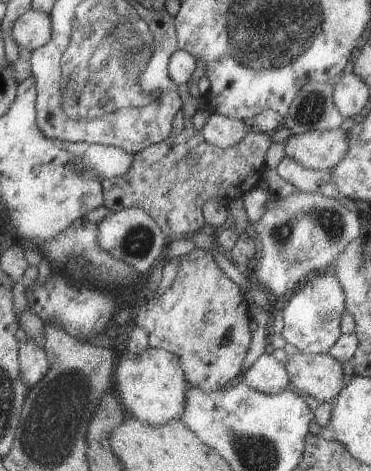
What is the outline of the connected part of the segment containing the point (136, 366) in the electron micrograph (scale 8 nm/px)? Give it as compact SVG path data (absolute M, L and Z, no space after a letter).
M145 348L143 352L119 354L114 370L115 389L133 417L141 422L159 426L169 420L180 420L185 412L185 390L189 383L178 356L159 348Z

